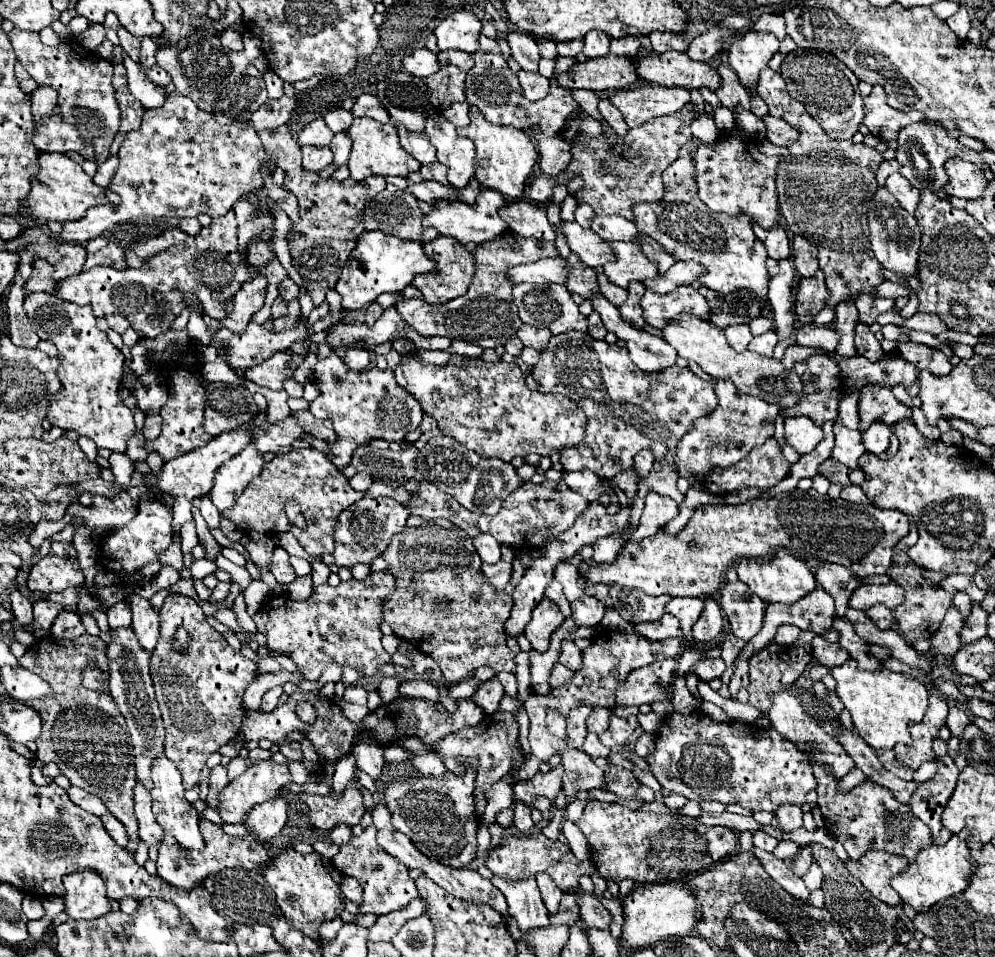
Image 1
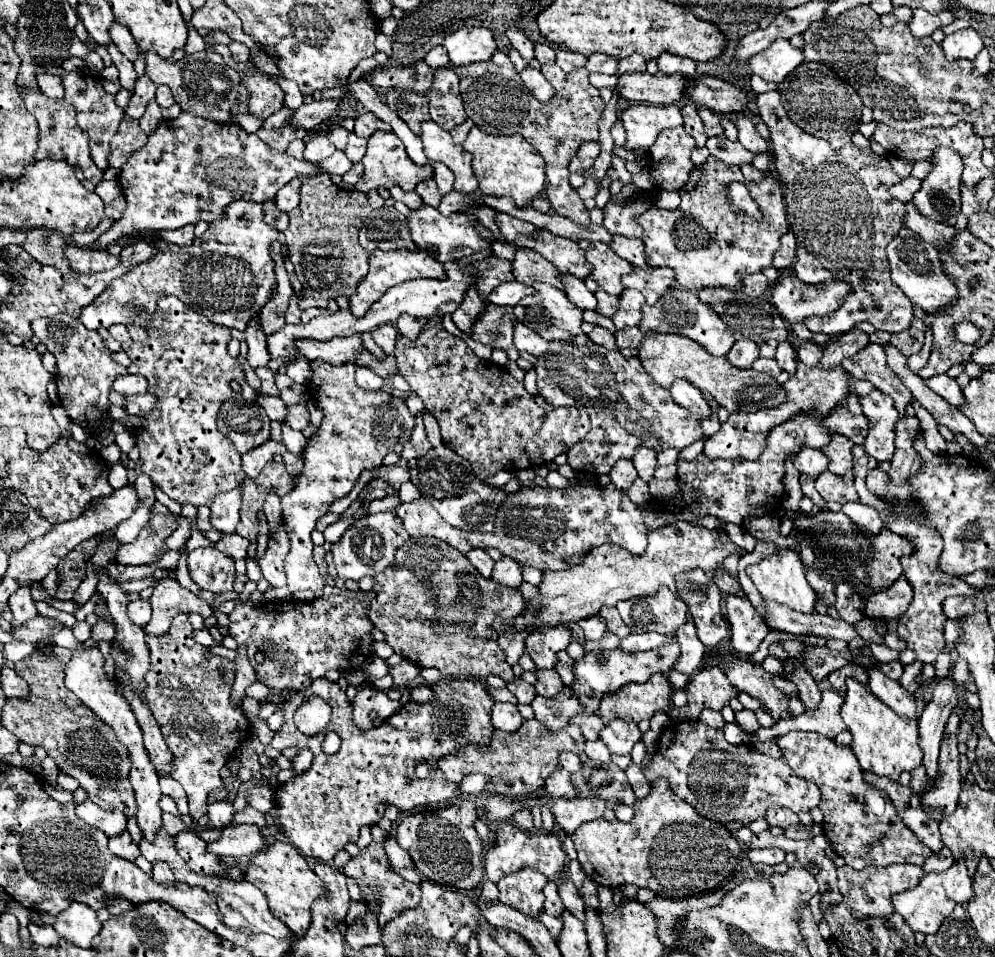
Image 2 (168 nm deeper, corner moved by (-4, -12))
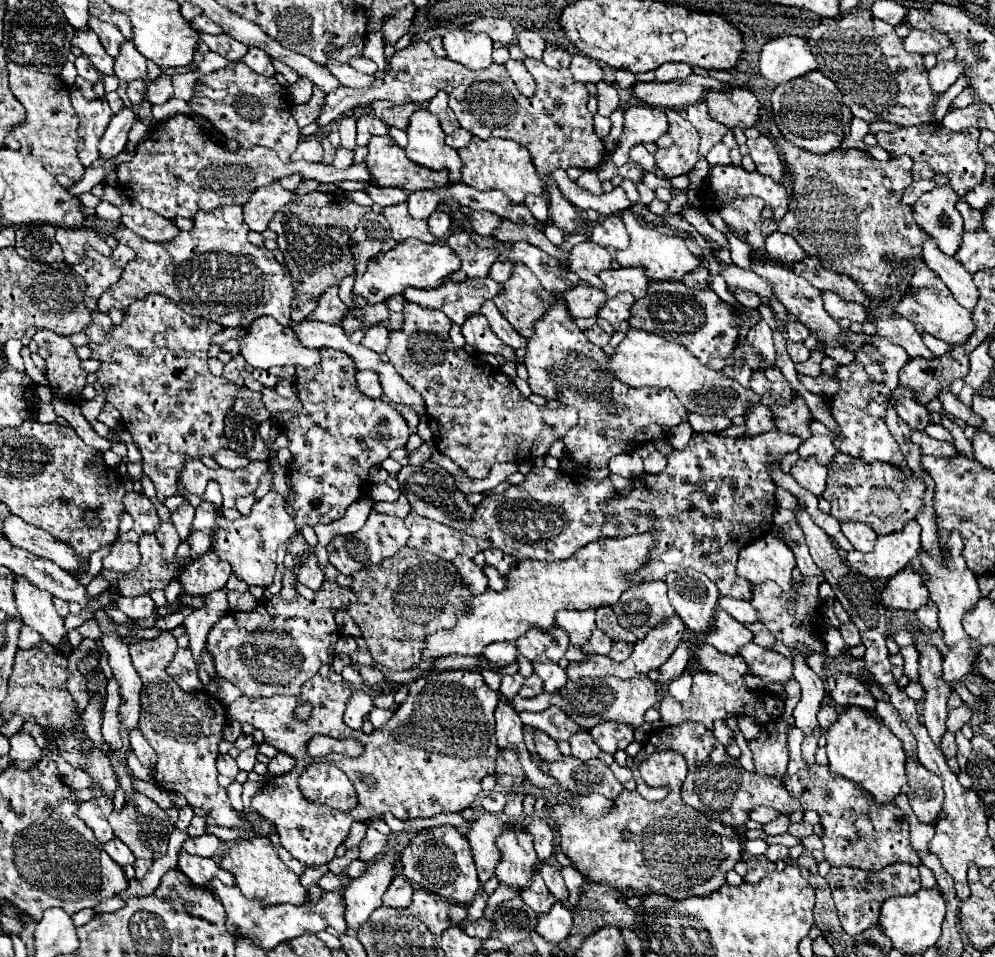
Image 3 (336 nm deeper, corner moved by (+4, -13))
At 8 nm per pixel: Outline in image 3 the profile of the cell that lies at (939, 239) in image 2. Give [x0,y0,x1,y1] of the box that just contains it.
[924,239,978,311]

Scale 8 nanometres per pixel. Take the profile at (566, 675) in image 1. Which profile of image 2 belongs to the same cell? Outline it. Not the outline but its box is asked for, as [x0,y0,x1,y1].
[534,670,564,698]

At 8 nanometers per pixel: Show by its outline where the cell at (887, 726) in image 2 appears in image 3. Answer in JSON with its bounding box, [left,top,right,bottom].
[828,707,906,803]

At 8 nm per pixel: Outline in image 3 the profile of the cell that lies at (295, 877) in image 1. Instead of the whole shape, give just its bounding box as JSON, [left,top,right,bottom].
[218,837,306,905]

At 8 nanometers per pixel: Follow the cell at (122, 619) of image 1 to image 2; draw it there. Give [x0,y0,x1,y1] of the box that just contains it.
[128,600,150,626]

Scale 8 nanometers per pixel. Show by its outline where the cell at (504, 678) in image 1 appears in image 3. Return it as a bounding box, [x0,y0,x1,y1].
[500,673,524,699]

